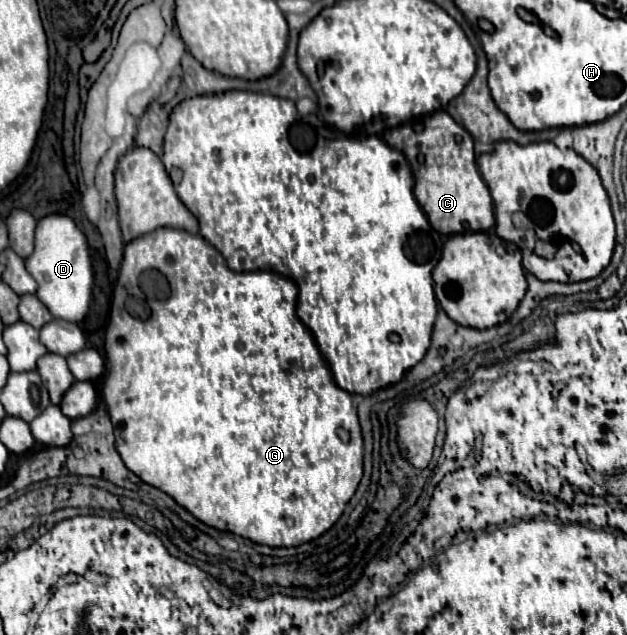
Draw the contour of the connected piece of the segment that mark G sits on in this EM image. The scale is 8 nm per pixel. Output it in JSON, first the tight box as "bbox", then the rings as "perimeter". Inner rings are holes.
{"bbox":[103,227,363,547],"perimeter":[[[161,227],[161,229],[155,229],[147,235],[141,235],[141,237],[135,237],[133,241],[129,241],[125,245],[125,251],[123,251],[123,259],[121,261],[121,271],[118,272],[116,282],[114,284],[113,299],[111,304],[111,327],[107,329],[107,335],[105,335],[105,353],[107,353],[107,361],[109,361],[109,371],[107,371],[107,377],[105,377],[105,385],[103,385],[103,399],[107,406],[107,411],[114,427],[115,434],[115,447],[123,459],[123,463],[139,477],[143,479],[145,483],[165,491],[167,495],[171,495],[181,507],[185,507],[189,513],[193,513],[199,521],[211,525],[211,527],[217,527],[221,531],[231,531],[235,535],[241,535],[241,537],[247,537],[251,541],[259,541],[263,545],[269,545],[269,547],[293,547],[293,545],[301,545],[301,543],[307,543],[311,539],[317,539],[319,535],[323,535],[327,529],[331,529],[331,525],[341,517],[345,505],[349,503],[349,499],[353,497],[359,481],[361,481],[361,475],[363,475],[363,437],[361,437],[361,427],[359,427],[359,419],[356,408],[351,401],[351,395],[347,391],[343,391],[341,387],[333,385],[333,373],[325,361],[325,357],[321,357],[321,351],[317,349],[317,343],[313,341],[313,333],[299,321],[299,317],[295,315],[295,303],[297,303],[297,285],[293,285],[293,281],[289,279],[283,279],[281,275],[277,273],[271,273],[271,271],[255,271],[255,273],[237,273],[237,271],[231,271],[227,265],[225,265],[225,259],[221,257],[221,253],[217,253],[217,249],[213,249],[213,245],[209,245],[201,235],[191,235],[183,229],[171,229],[171,227]],[[159,277],[167,279],[167,285],[169,285],[169,295],[167,297],[157,297],[159,293]],[[339,427],[343,427],[349,437],[343,441],[341,435],[339,435]]]}

